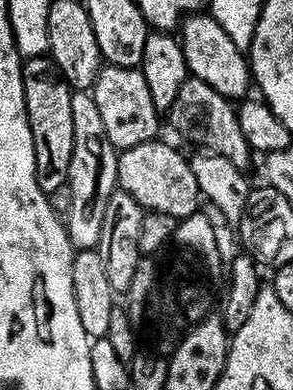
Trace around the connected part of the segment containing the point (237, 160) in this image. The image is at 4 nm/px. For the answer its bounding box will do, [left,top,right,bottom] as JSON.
[168,77,252,169]

